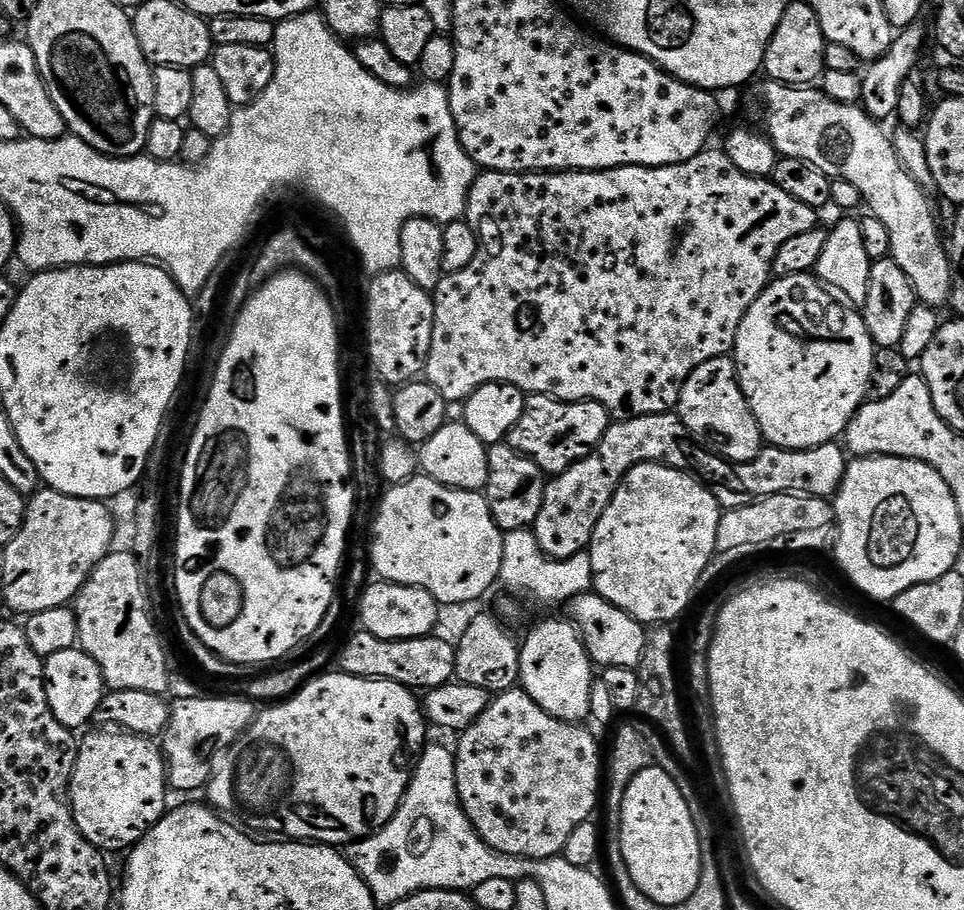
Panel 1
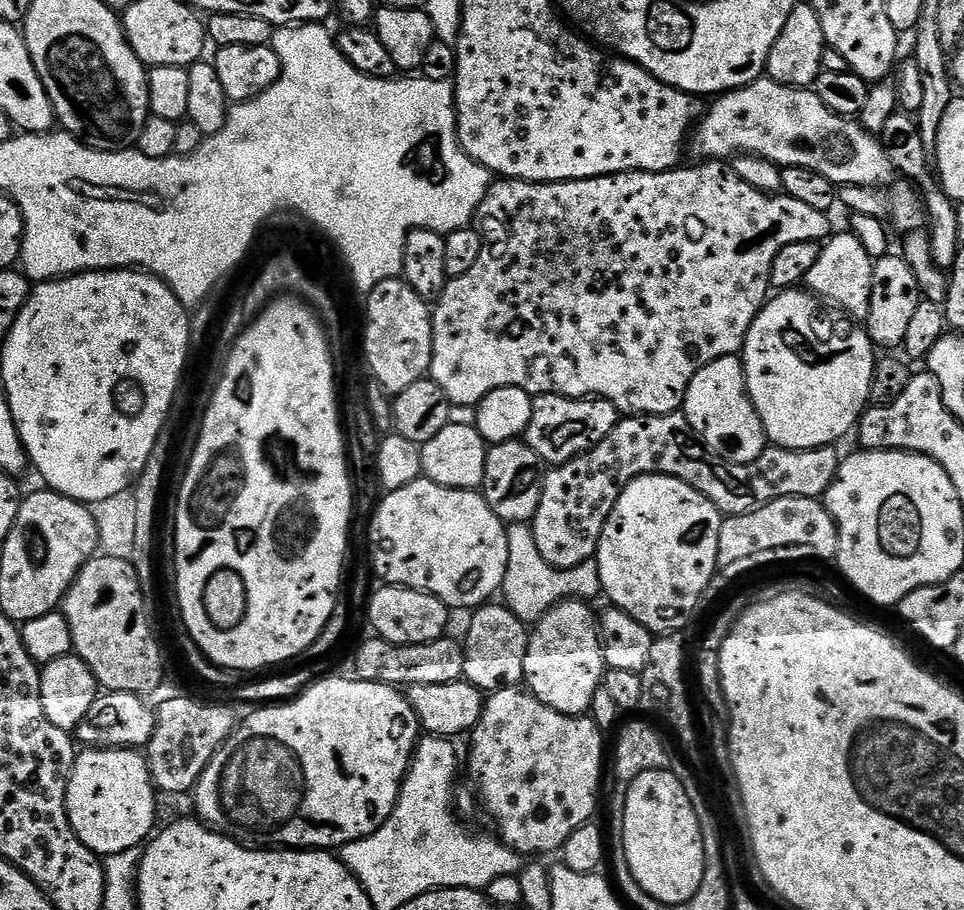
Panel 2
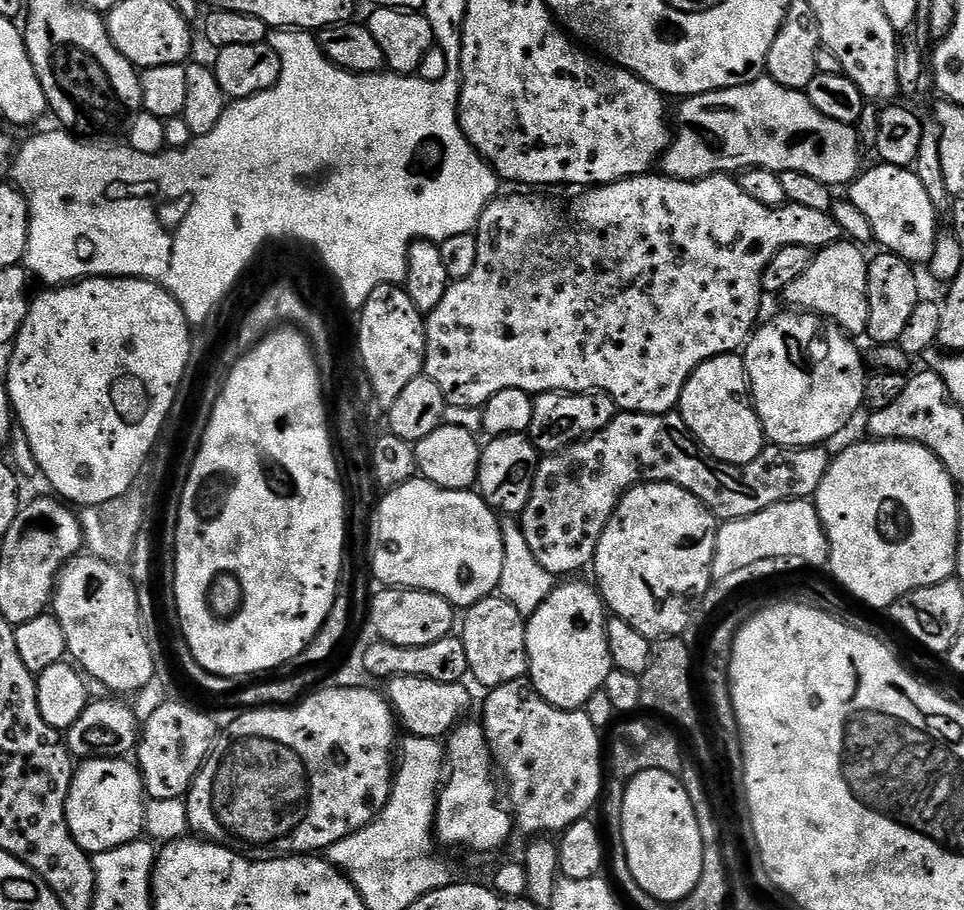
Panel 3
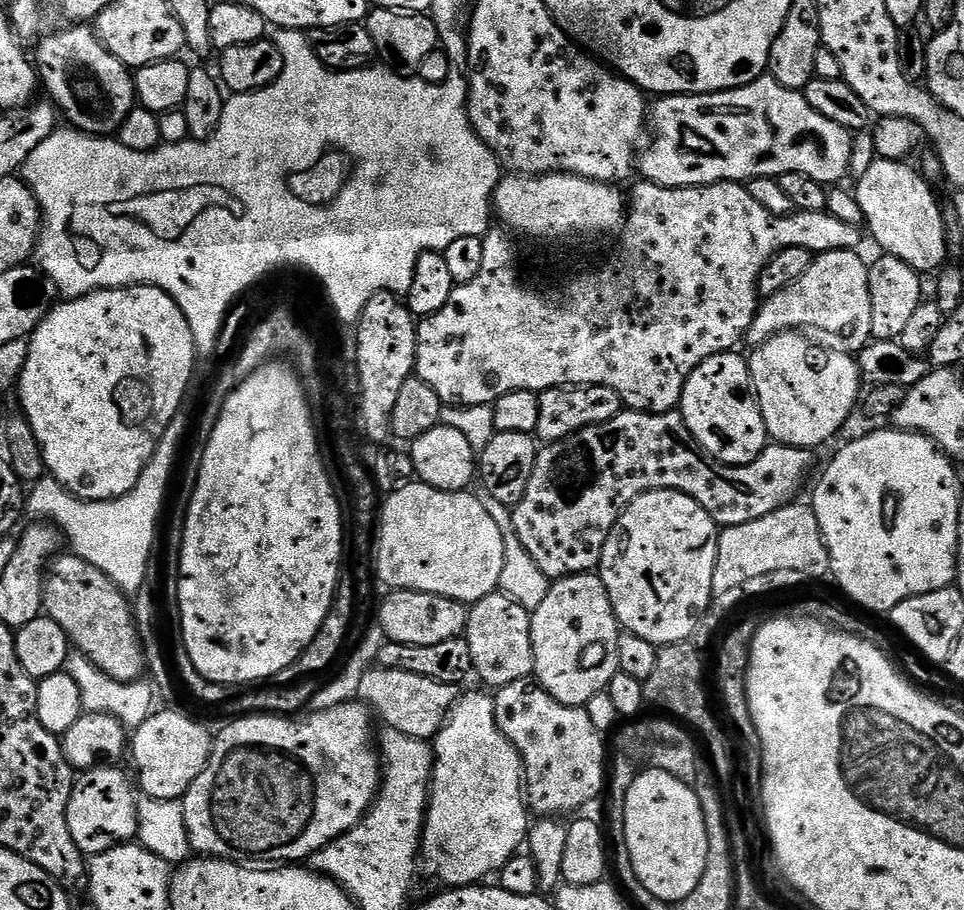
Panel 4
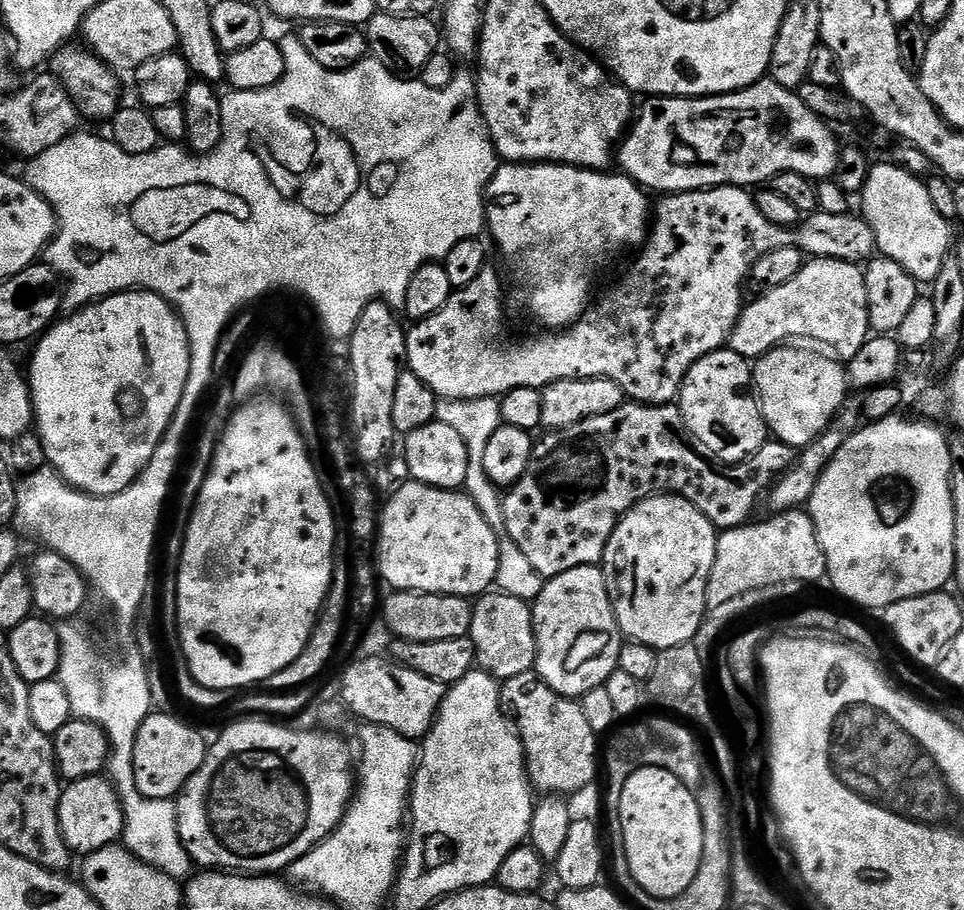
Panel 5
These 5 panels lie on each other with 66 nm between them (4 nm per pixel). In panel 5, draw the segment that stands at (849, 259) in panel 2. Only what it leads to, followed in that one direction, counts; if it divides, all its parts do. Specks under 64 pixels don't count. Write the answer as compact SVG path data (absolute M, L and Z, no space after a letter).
M818 256L809 259L786 286L769 288L756 301L749 303L744 311L740 313L738 322L732 331L730 347L733 352L739 356L744 356L749 362L755 362L761 356L772 352L775 348L781 347L785 342L792 342L797 336L797 341L808 342L804 340L817 340L825 349L831 350L841 361L847 362L862 350L862 346L870 338L870 329L868 326L868 303L866 302L866 278L864 277L864 268L860 264L851 264L842 262L834 258Z

